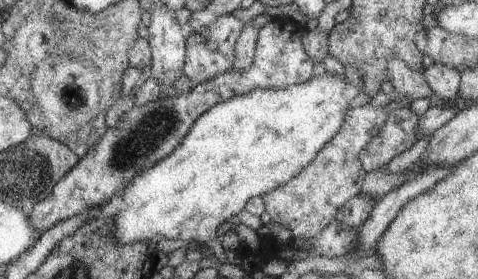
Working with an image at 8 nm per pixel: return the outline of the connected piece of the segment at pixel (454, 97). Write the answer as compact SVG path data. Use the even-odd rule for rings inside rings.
M434 63L431 67L425 68L423 72L428 86L432 89L435 101L440 103L458 103L458 93L461 74L455 68Z

